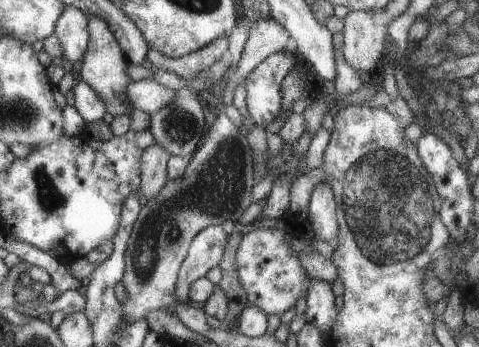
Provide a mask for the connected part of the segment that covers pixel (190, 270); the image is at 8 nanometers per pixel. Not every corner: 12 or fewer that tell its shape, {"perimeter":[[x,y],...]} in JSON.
{"perimeter":[[201,229],[180,264],[176,300],[188,303],[190,284],[217,266],[227,235]]}

